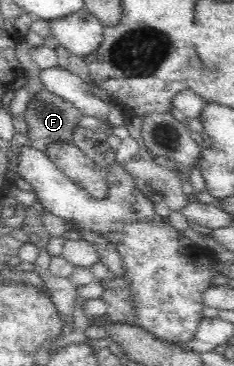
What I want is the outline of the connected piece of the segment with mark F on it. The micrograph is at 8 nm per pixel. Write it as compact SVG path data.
M42 87L42 90L30 95L30 99L24 110L24 115L21 117L26 123L28 132L26 137L28 143L36 149L45 153L46 148L52 143L70 143L74 129L78 127L83 114L72 103L58 97L54 93L47 91Z

